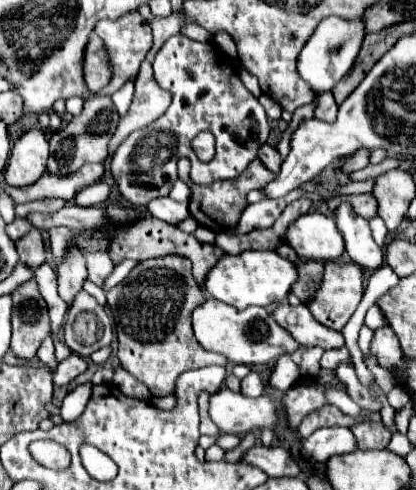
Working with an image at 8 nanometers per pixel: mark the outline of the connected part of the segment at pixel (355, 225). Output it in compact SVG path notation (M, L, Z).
M342 202L336 206L334 210L334 218L338 224L338 230L344 236L346 242L346 252L348 256L358 262L362 266L364 260L364 270L372 272L376 268L382 266L384 260L384 250L374 242L368 220L366 218L358 218L358 214L354 214L350 202Z

